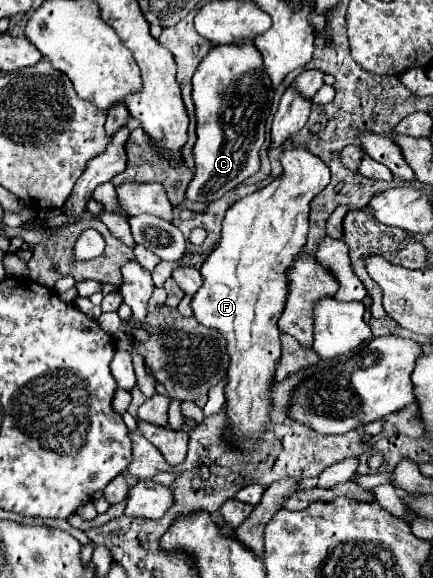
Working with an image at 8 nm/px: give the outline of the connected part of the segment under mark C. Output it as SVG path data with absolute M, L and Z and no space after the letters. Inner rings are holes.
M254 43L214 45L198 65L192 85L198 141L194 145L196 175L186 189L186 197L208 205L258 171L258 149L264 143L264 123L268 119L274 87Z

